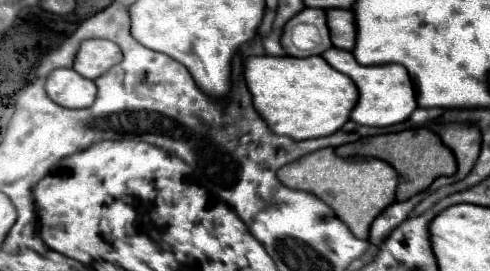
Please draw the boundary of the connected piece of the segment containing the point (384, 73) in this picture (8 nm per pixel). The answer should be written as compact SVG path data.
M332 47L332 49L324 51L322 57L334 69L348 75L360 91L360 99L358 99L352 115L350 115L352 121L356 121L360 125L368 125L368 127L388 127L388 125L396 125L396 123L406 121L416 111L416 107L418 107L416 91L414 91L412 79L410 79L404 65L388 63L388 65L366 67L366 65L360 65L350 51L340 51L338 47Z

